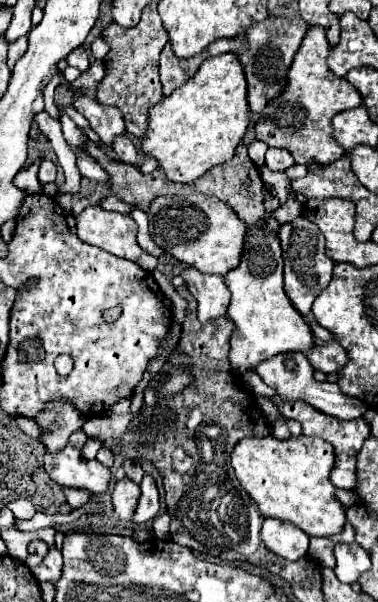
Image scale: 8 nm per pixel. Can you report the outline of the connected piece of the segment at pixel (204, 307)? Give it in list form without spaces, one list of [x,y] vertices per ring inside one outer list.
[[[194,267],[180,269],[180,275],[184,277],[188,291],[198,299],[198,319],[200,319],[200,323],[208,323],[216,317],[228,315],[230,291],[224,283],[224,277],[200,273]]]

